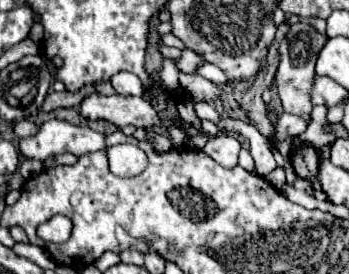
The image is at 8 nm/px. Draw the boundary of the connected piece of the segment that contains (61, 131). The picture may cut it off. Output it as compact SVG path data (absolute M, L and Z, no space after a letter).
M54 118L44 122L34 136L22 138L18 148L24 158L34 160L46 160L48 156L62 152L84 156L88 152L104 150L104 134Z

